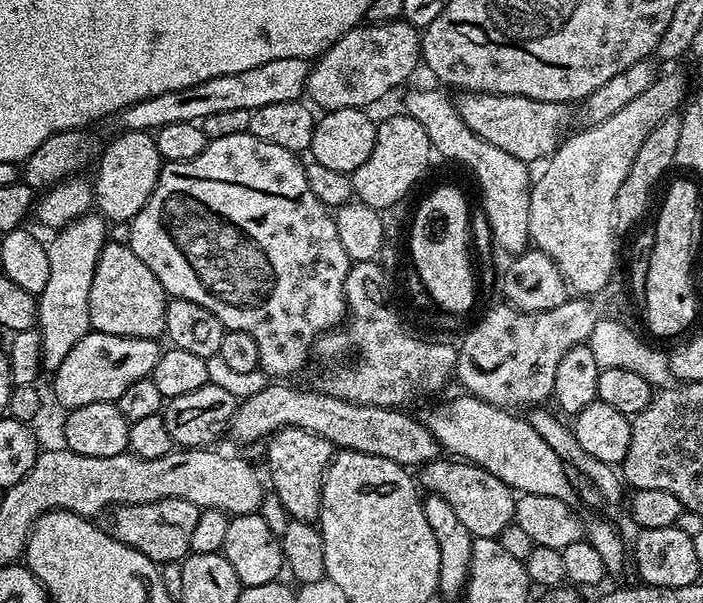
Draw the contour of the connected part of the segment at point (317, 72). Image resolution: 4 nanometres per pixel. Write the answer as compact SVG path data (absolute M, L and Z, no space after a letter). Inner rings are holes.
M403 18L385 24L364 22L350 29L311 65L306 85L307 99L324 112L371 109L371 104L378 103L387 92L406 83L412 71L421 67L420 37L418 29Z

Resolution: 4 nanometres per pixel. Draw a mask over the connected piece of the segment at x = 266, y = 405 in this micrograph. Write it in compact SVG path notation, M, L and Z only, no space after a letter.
M269 382L258 394L243 397L232 418L231 435L236 435L241 445L246 445L263 441L283 428L301 428L326 438L337 449L390 458L390 462L402 464L409 470L441 455L439 442L428 433L427 427L420 425L419 428L415 418L407 416L407 411L355 404L327 396L325 392L307 391L299 392L288 382Z

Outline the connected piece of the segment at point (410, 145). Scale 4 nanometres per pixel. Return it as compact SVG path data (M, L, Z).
M407 114L399 115L377 123L376 141L374 150L370 150L370 158L350 174L355 199L377 210L394 207L423 178L428 159L434 156L432 143L422 125Z

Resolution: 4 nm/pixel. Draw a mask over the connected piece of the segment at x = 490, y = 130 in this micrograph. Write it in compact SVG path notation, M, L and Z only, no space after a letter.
M464 92L457 95L454 103L462 122L470 126L478 138L514 154L514 158L525 162L543 161L552 155L560 146L564 130L572 120L572 108L558 102L542 102L525 96L503 96L485 92Z

